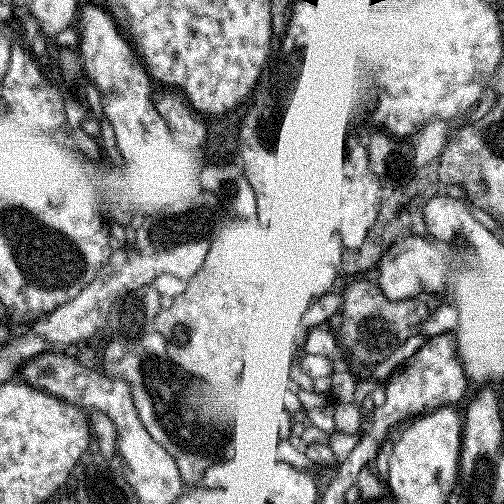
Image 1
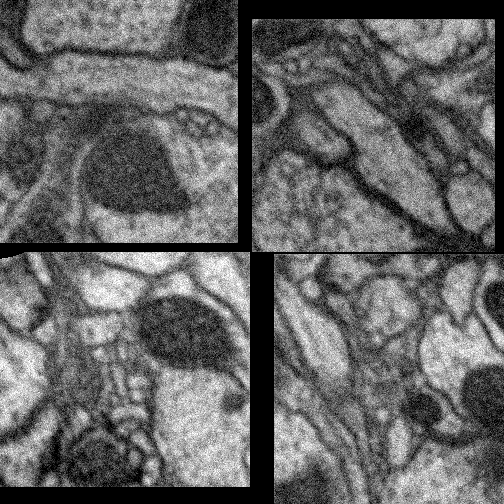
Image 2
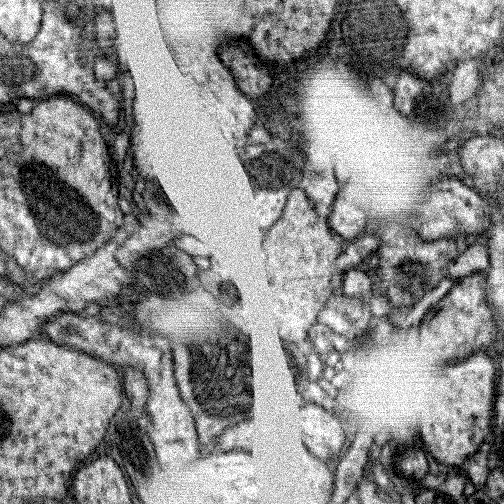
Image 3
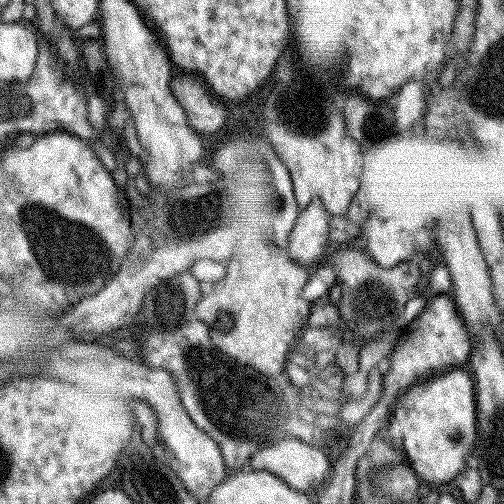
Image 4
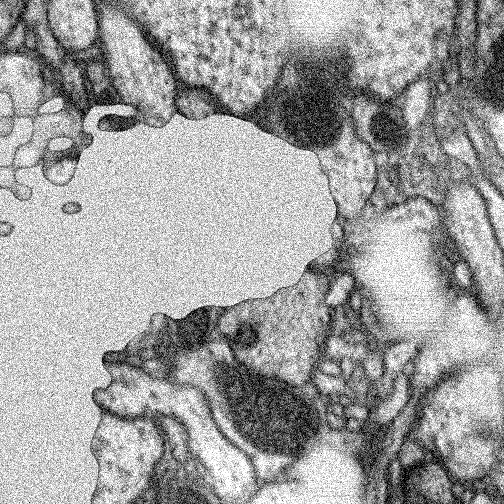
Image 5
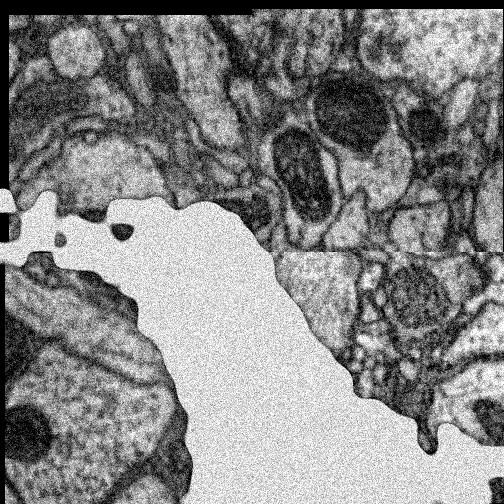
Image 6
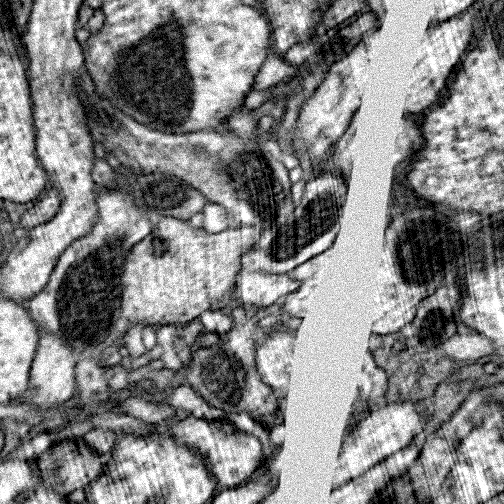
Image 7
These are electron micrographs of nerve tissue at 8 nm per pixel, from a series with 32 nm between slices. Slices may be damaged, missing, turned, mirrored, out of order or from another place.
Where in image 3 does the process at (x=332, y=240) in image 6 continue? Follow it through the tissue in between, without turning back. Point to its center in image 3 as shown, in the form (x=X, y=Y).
(x=349, y=220)

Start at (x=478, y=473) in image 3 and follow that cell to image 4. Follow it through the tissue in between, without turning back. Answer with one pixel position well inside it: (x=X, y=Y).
(x=470, y=483)

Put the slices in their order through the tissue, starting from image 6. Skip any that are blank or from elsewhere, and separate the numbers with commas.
6, 2, 7, 5, 4, 1, 3

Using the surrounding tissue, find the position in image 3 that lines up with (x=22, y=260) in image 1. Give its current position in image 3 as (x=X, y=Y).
(x=39, y=218)

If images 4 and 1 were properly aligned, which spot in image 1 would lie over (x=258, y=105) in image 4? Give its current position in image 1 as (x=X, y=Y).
(x=235, y=123)

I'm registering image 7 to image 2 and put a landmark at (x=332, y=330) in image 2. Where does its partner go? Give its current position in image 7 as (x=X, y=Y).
(x=374, y=422)

